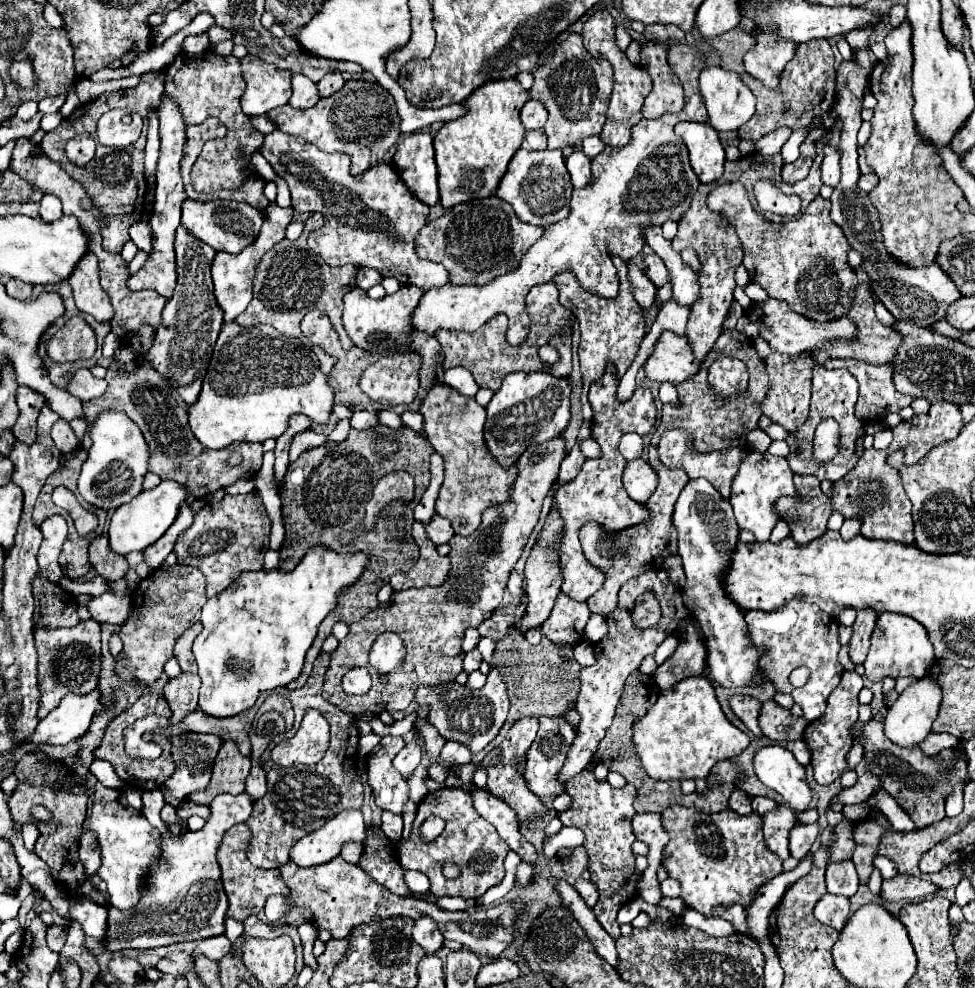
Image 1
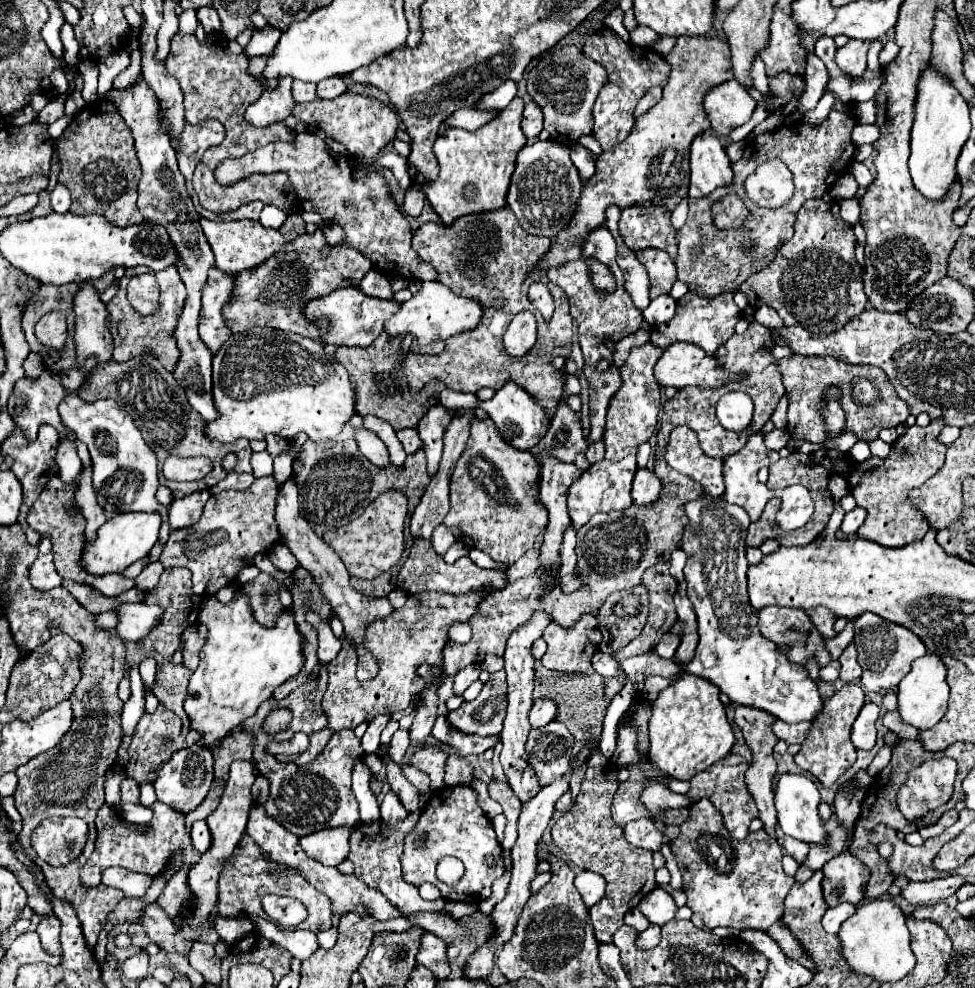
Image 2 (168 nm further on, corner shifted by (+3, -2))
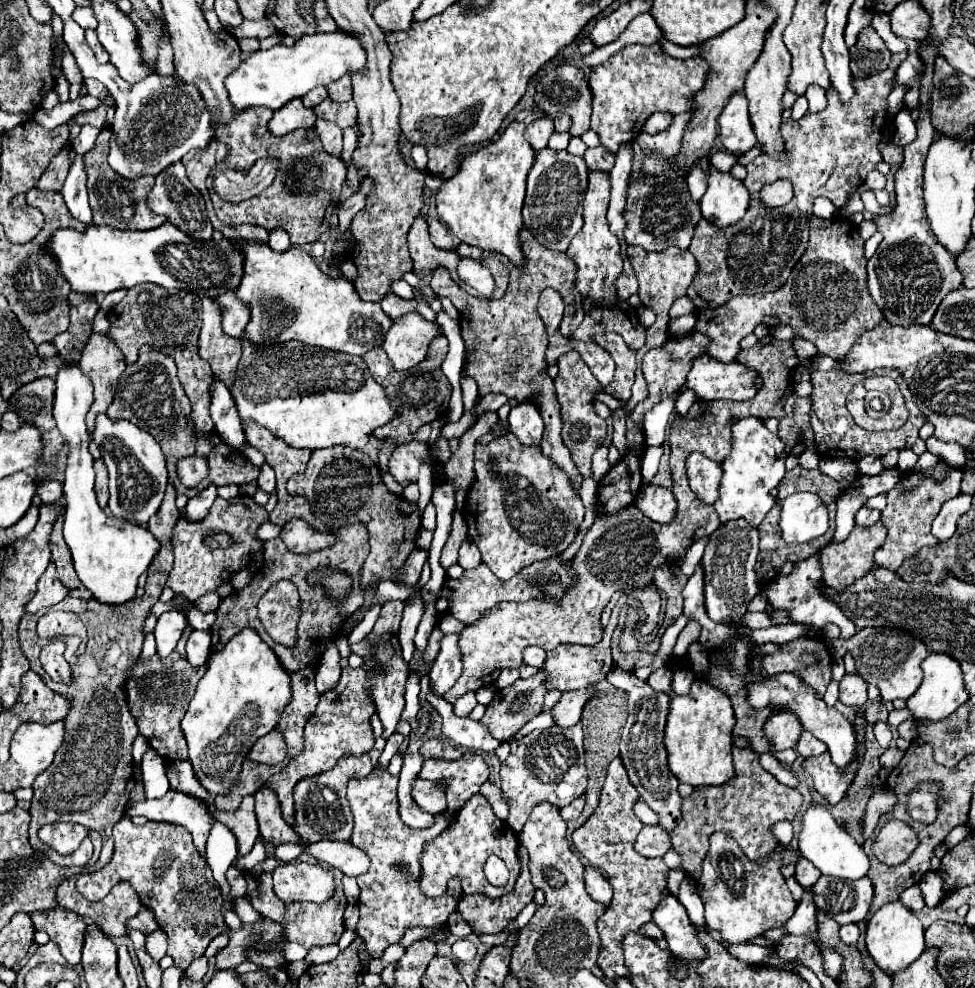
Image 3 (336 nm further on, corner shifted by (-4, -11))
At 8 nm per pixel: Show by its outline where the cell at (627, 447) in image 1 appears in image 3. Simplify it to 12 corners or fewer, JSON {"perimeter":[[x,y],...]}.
{"perimeter":[[647,447],[641,471],[649,483],[661,461],[661,447]]}

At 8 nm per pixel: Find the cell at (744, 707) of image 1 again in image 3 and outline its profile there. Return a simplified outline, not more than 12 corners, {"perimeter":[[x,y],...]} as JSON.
{"perimeter":[[789,711],[773,713],[765,733],[777,751],[797,745],[801,721]]}

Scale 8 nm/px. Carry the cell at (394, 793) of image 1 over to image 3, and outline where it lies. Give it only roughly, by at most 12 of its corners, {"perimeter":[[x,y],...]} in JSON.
{"perimeter":[[417,779],[413,799],[423,811],[445,813],[445,791],[435,781]]}

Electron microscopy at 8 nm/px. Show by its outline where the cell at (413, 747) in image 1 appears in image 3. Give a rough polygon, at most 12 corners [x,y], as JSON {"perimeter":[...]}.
{"perimeter":[[459,633],[441,639],[429,671],[433,691],[443,695],[463,671]]}

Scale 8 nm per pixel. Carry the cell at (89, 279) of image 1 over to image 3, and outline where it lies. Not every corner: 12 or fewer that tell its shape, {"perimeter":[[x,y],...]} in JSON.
{"perimeter":[[91,335],[79,367],[91,377],[95,401],[87,413],[91,437],[97,415],[113,403],[127,363],[107,335]]}

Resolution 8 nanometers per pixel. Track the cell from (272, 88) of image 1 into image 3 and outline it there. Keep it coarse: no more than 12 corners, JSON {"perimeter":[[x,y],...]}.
{"perimeter":[[289,101],[269,121],[273,135],[315,125],[315,111]]}

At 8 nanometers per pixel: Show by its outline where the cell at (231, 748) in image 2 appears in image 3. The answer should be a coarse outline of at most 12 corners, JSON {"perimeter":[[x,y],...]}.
{"perimeter":[[271,731],[249,751],[249,759],[277,765],[287,757],[281,731]]}

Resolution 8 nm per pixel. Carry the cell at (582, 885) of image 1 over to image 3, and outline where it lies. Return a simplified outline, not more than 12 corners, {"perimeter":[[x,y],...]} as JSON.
{"perimeter":[[595,867],[583,879],[591,899],[611,903],[611,885]]}

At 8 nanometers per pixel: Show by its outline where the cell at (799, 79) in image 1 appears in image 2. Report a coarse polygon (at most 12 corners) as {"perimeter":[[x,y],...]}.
{"perimeter":[[768,76],[766,112],[784,116],[790,100],[800,100],[804,78]]}

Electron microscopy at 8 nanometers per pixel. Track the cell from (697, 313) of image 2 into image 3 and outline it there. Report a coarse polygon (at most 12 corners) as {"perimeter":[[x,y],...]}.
{"perimeter":[[813,217],[779,291],[739,295],[705,327],[729,363],[759,323],[841,359],[883,321],[851,219]]}

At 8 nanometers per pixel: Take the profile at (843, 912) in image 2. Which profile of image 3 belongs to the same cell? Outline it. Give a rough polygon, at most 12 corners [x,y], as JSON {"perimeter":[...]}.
{"perimeter":[[853,923],[843,925],[839,935],[843,943],[855,945],[859,927]]}

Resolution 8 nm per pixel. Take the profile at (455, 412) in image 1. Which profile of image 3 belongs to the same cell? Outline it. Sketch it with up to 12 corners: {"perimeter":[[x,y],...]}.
{"perimeter":[[477,445],[463,515],[501,581],[563,553],[585,507],[541,447]]}

